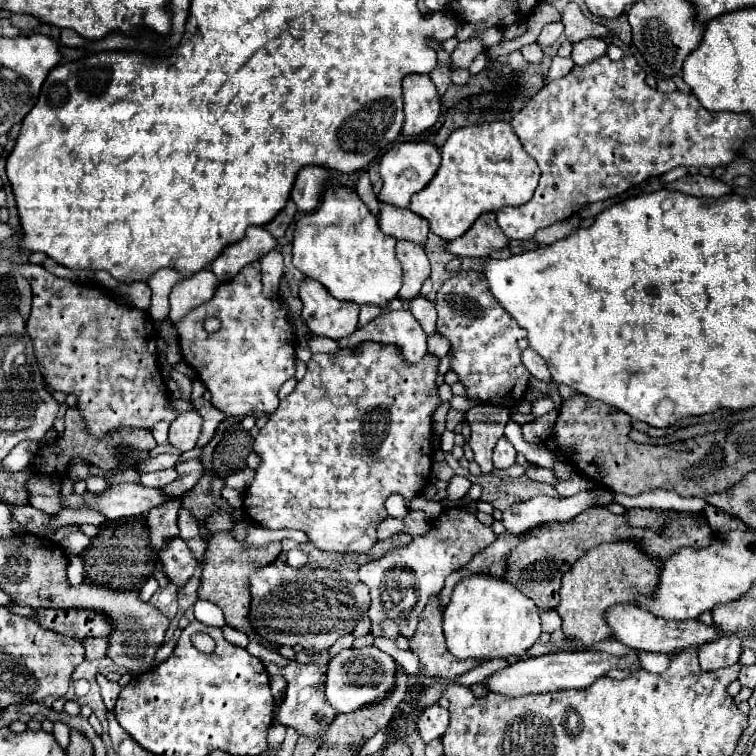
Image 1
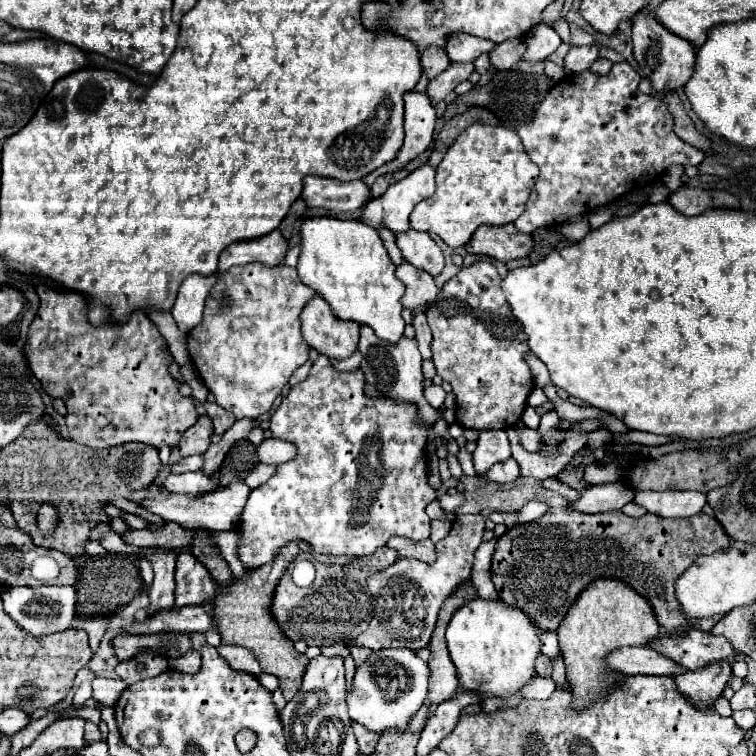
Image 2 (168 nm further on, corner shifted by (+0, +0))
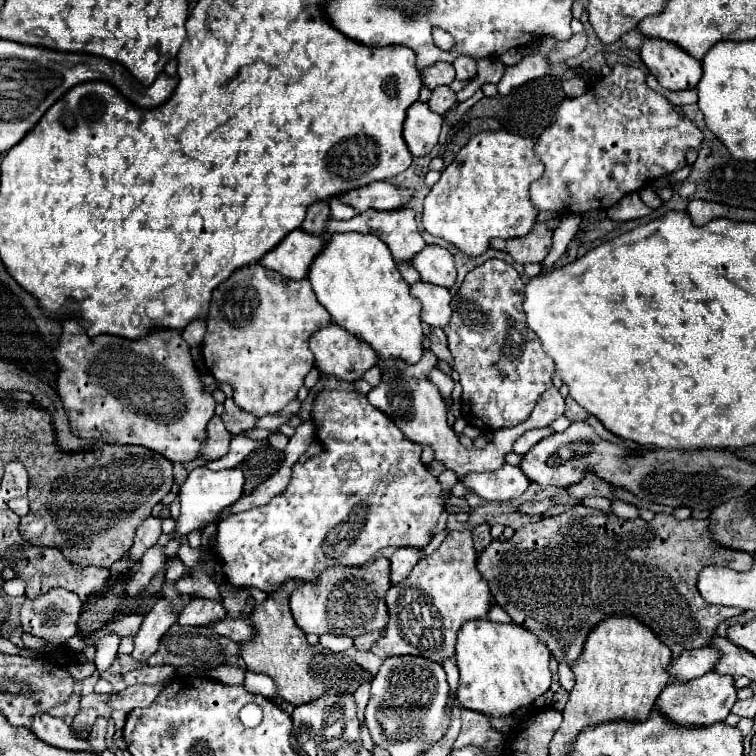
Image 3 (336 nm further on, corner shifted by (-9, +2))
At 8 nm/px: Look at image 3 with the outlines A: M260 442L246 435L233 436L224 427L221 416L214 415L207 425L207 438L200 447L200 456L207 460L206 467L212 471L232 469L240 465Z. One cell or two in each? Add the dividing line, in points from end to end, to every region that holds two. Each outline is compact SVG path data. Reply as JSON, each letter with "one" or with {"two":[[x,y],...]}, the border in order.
{"A":{"two":[[233,436],[228,444],[227,451],[221,457],[207,461]]}}

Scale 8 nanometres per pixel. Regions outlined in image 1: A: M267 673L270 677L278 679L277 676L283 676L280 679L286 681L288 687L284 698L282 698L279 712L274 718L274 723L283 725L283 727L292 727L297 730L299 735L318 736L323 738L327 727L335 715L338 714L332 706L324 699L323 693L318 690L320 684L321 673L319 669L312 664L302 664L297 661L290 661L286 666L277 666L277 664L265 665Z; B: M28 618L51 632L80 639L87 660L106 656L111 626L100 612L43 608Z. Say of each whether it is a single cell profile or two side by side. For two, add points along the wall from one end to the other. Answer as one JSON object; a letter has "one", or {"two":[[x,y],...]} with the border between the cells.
{"A":"one","B":{"two":[[107,637],[88,636],[80,639]]}}

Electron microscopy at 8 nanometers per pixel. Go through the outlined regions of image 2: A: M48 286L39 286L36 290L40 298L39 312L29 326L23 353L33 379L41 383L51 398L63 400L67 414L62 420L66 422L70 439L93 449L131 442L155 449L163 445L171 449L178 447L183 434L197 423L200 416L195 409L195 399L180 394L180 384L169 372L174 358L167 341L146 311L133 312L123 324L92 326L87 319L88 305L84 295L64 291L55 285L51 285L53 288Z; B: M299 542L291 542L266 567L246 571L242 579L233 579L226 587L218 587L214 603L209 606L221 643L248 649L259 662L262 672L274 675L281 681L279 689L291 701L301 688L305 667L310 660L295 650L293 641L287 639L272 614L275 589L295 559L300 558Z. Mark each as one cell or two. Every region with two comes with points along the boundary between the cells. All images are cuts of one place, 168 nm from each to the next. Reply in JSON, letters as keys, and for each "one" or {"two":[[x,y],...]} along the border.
{"A":"one","B":"one"}

